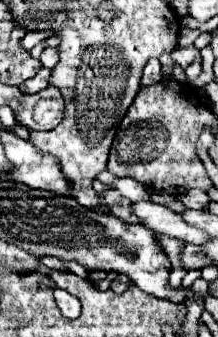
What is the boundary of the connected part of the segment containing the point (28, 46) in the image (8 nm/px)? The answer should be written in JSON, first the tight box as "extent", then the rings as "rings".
{"extent":[20,30,54,51],"rings":[[[51,30],[45,32],[28,32],[21,40],[20,45],[27,51],[30,51],[39,42],[44,41],[46,38],[54,36]]]}

